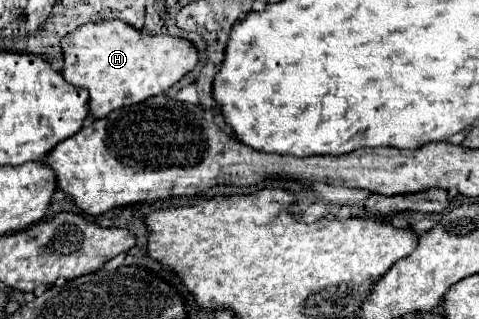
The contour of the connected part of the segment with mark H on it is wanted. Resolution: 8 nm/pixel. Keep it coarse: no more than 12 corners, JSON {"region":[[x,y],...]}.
{"region":[[122,19],[62,39],[90,113],[162,95],[198,65],[192,41]]}

